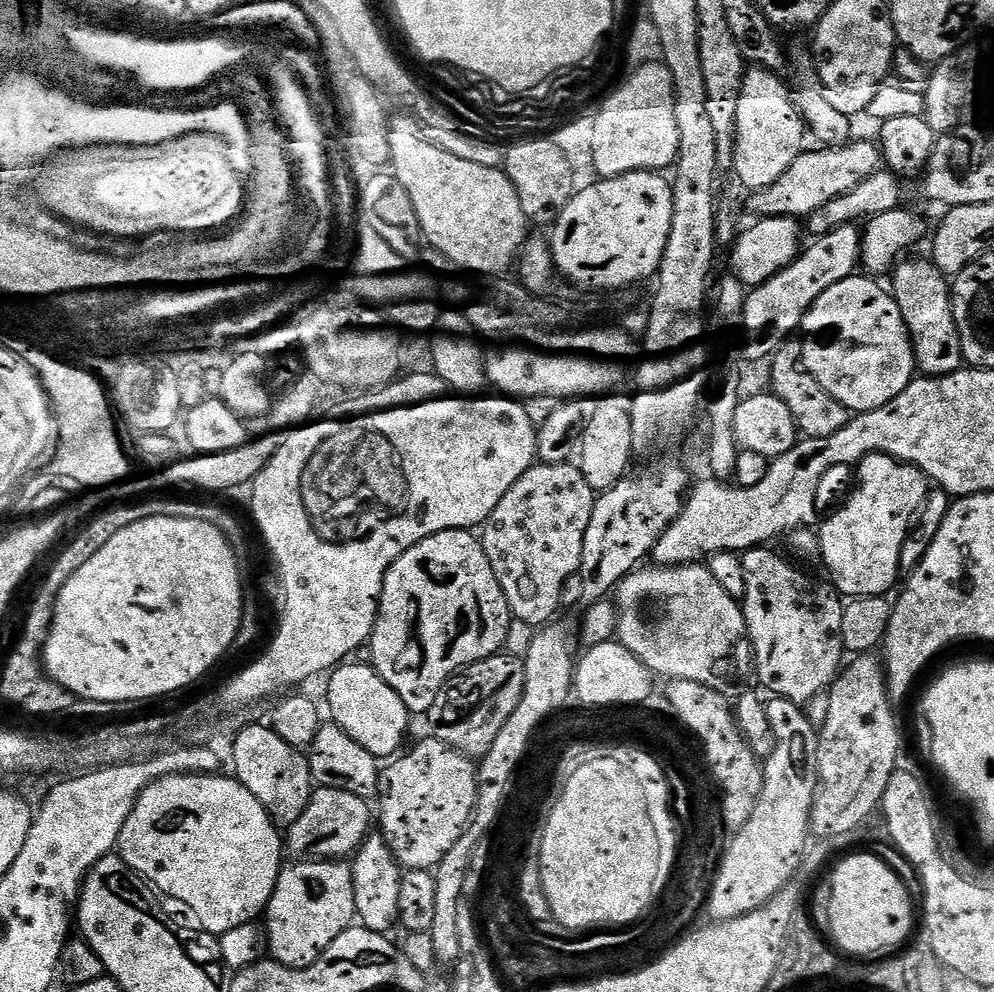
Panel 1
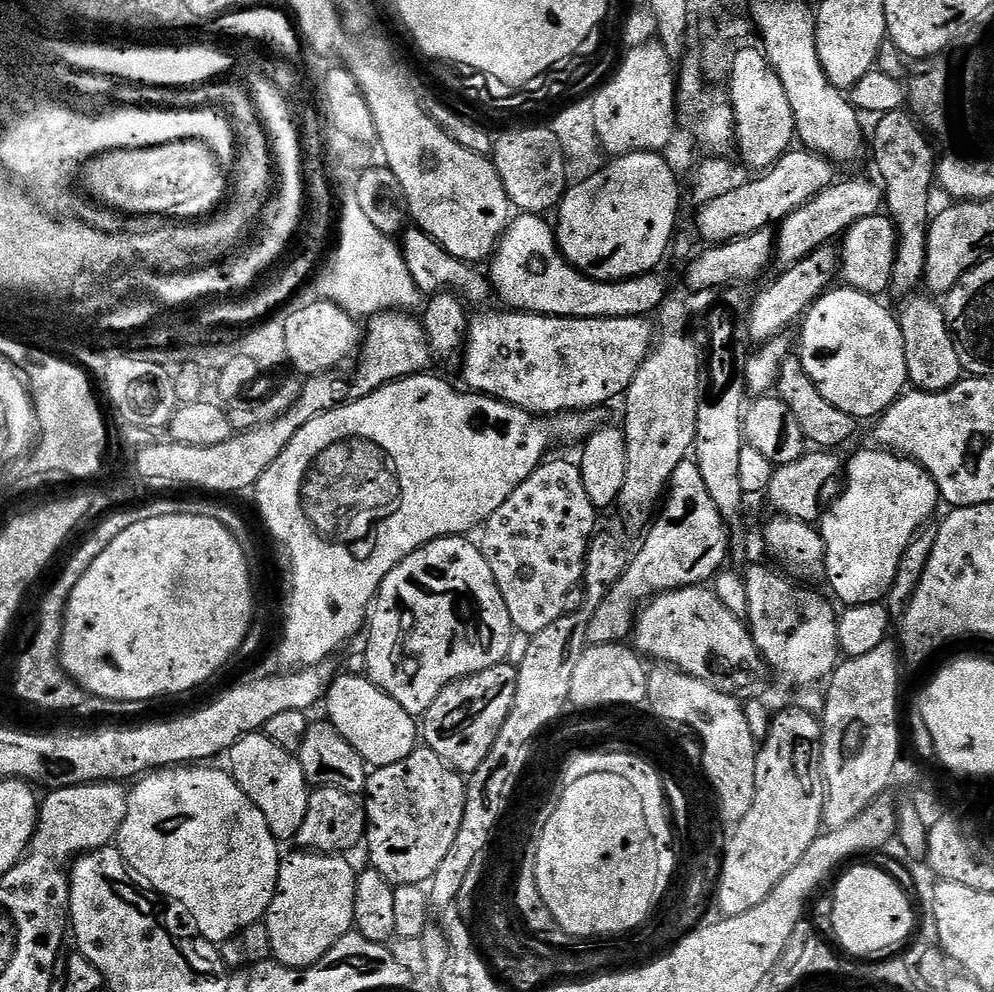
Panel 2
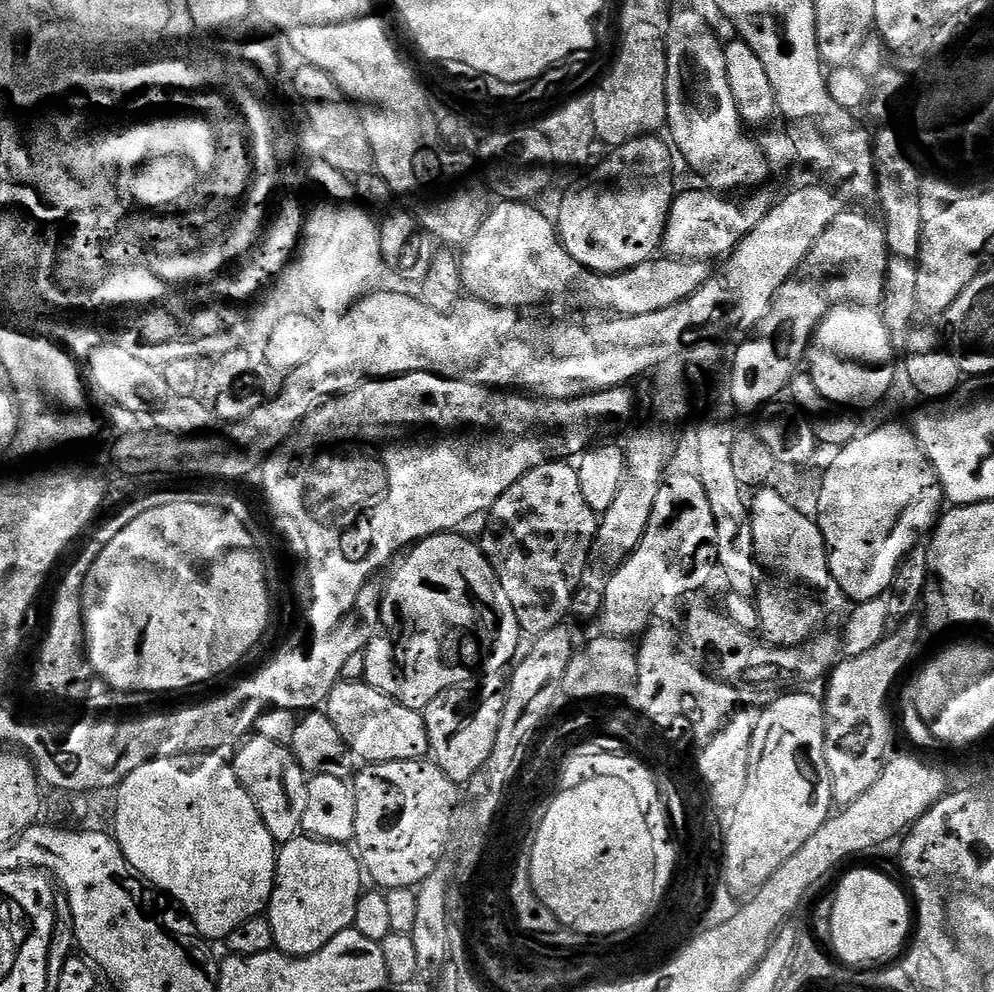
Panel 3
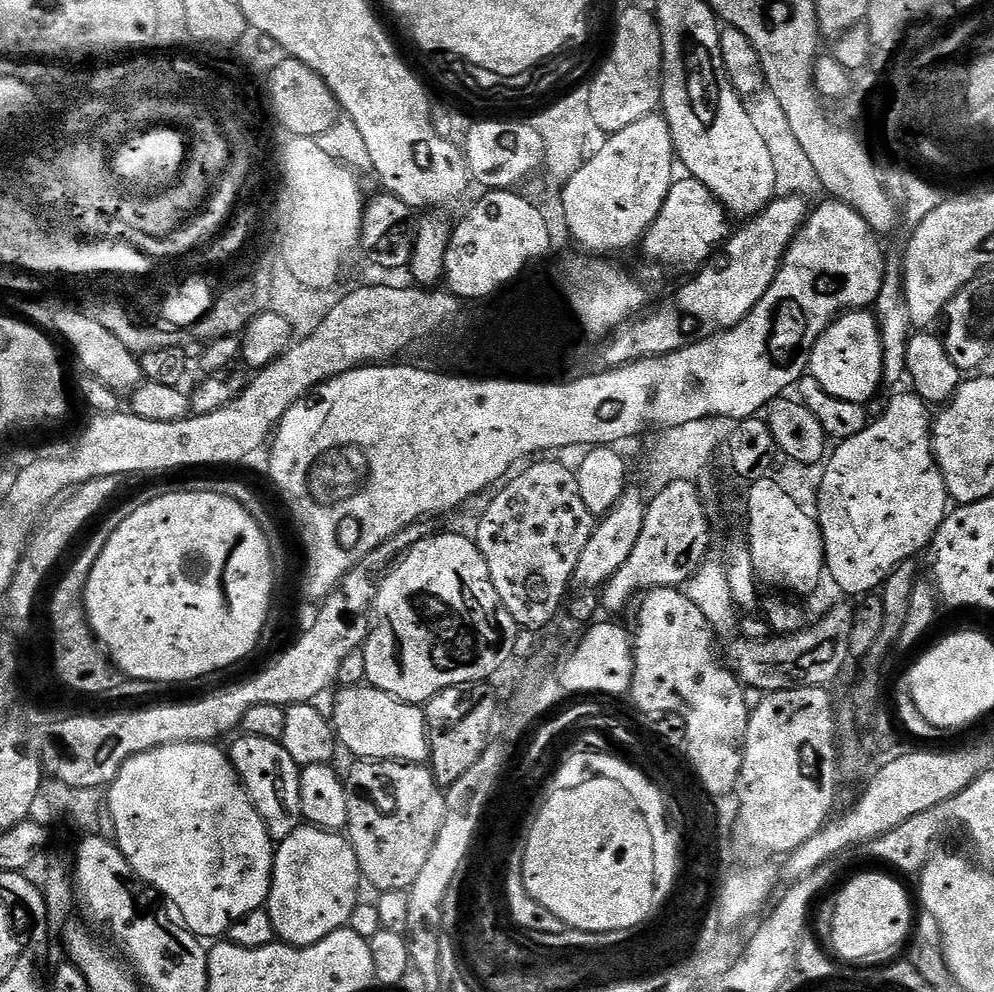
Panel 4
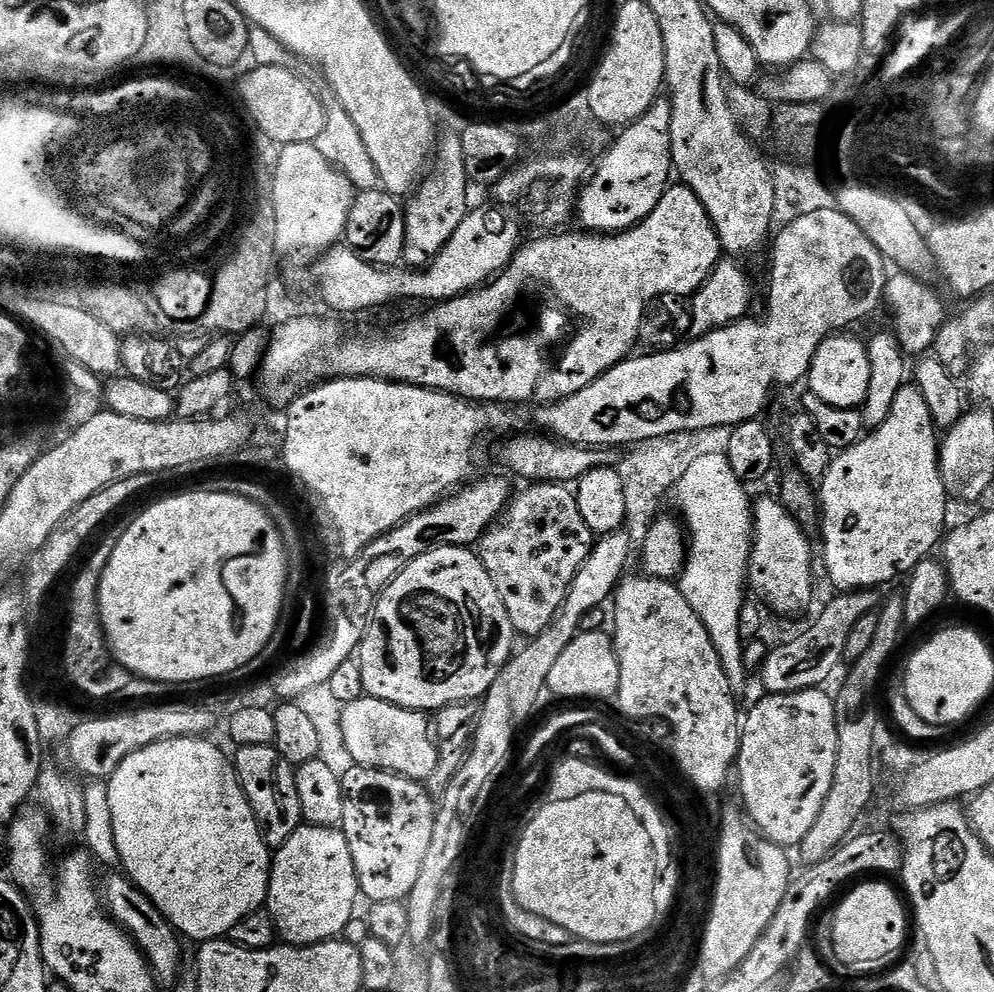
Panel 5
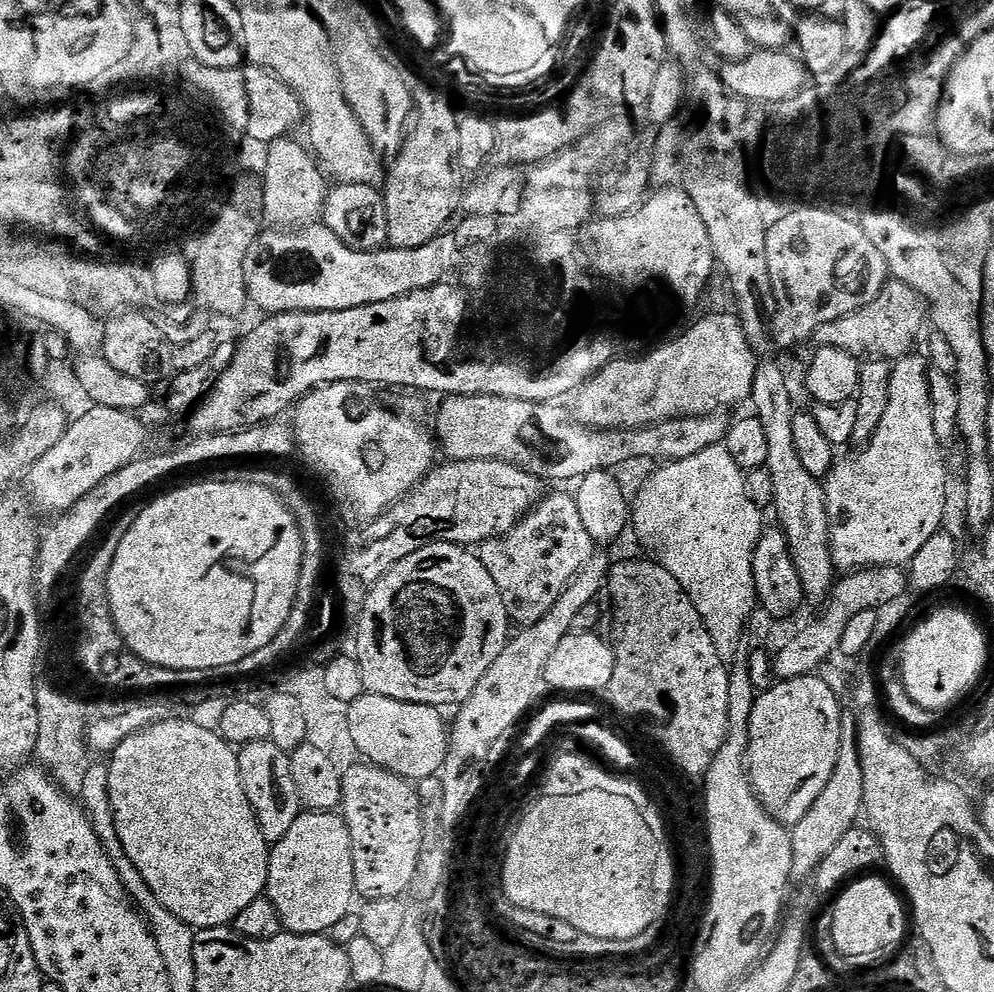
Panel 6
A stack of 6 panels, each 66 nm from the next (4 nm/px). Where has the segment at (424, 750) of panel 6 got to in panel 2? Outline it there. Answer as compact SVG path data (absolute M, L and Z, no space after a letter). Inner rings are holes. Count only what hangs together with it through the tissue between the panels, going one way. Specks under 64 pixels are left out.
M337 675L328 687L327 704L327 719L336 727L338 734L342 734L342 738L346 738L346 742L358 750L365 764L373 769L402 762L402 758L406 758L418 746L417 717L402 710L402 706L398 706L390 694L372 683L367 675Z

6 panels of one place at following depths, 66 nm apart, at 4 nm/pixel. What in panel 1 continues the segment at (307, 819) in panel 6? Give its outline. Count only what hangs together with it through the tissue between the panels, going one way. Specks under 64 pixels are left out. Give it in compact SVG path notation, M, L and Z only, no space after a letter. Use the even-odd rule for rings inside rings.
M307 859L305 862L292 862L289 868L288 865L281 867L274 894L266 909L266 931L271 959L285 968L308 968L330 946L330 942L338 938L338 934L353 927L356 919L354 878L347 863Z

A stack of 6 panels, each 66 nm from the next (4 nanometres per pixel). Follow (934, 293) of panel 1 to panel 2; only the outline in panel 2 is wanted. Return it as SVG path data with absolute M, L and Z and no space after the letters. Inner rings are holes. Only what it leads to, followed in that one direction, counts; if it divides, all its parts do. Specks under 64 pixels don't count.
M913 295L904 305L909 304L904 309L899 309L898 312L902 338L906 346L906 370L908 371L908 379L913 389L922 392L941 392L957 384L965 375L965 370L958 358L958 350L954 346L952 332L948 328L948 318L945 309L941 305L939 308L934 301L927 300L927 298L932 299L927 295L924 295L925 297L918 295Z

